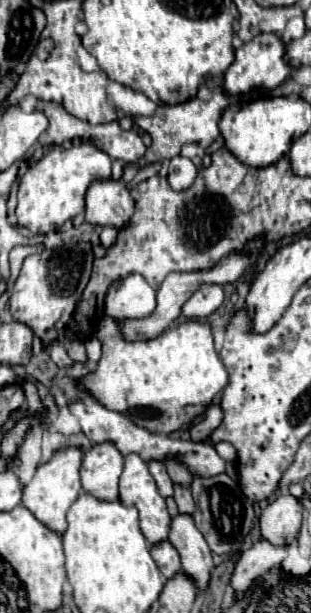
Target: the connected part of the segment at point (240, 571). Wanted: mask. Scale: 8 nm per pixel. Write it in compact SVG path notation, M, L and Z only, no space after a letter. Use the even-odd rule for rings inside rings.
M259 539L257 543L251 545L251 549L243 551L231 577L235 595L243 595L251 587L253 579L265 577L271 567L279 567L281 561L287 557L287 553L289 545L275 547L267 539Z

